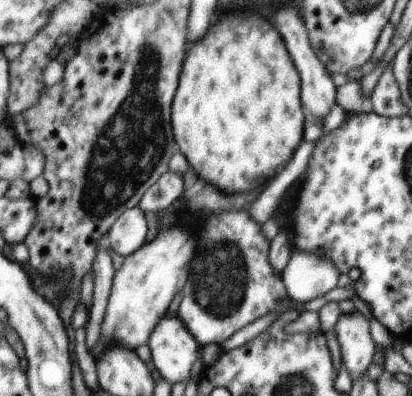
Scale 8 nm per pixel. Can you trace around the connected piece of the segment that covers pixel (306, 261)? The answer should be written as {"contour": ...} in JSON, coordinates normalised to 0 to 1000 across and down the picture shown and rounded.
{"contour":[[[716,634],[682,689],[697,750],[714,765],[748,765],[816,727],[823,689],[789,646]]]}

